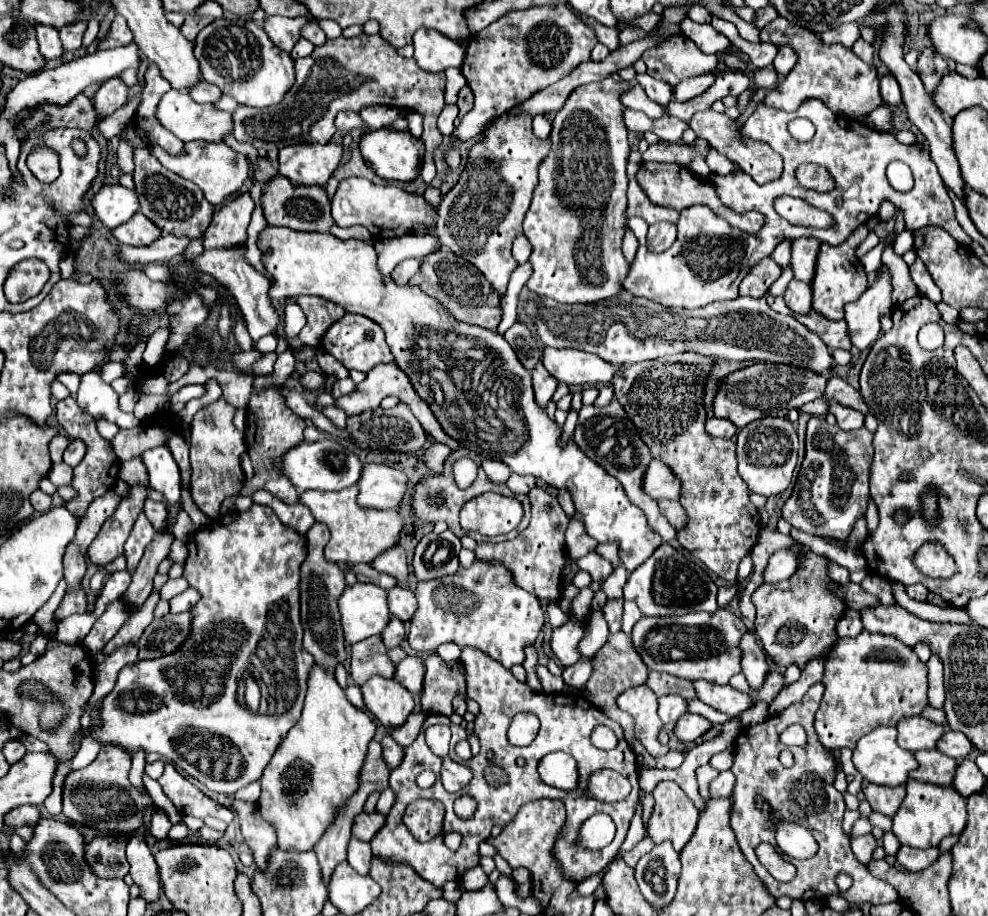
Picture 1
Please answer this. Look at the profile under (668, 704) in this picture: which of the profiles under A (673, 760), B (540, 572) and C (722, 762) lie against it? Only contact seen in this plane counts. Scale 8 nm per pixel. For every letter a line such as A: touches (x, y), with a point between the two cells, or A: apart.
A: apart
B: apart
C: apart

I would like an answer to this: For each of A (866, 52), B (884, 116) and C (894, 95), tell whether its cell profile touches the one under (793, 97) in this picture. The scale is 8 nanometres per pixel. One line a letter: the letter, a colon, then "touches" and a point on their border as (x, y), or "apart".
A: touches (860, 57)
B: touches (874, 108)
C: touches (879, 90)

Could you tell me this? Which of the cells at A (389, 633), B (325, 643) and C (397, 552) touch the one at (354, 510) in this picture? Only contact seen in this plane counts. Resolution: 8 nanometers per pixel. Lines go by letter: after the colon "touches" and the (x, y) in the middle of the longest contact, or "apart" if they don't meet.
A: apart
B: touches (326, 544)
C: touches (383, 551)

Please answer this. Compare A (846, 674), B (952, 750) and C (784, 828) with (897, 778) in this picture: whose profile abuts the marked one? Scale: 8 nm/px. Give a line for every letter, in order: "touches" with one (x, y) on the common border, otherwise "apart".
A: touches (870, 732)
B: apart
C: apart

